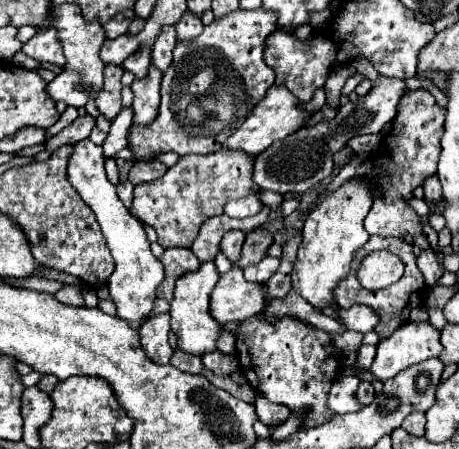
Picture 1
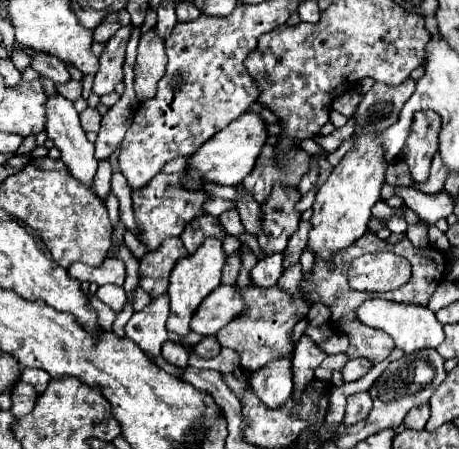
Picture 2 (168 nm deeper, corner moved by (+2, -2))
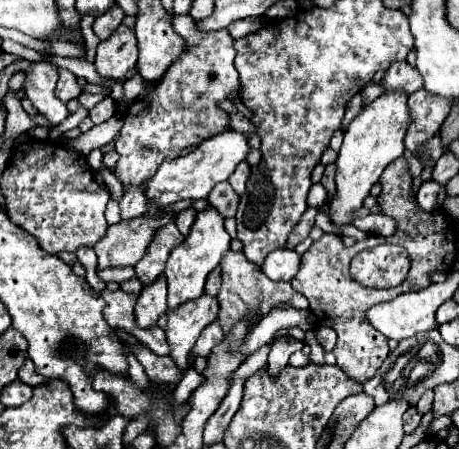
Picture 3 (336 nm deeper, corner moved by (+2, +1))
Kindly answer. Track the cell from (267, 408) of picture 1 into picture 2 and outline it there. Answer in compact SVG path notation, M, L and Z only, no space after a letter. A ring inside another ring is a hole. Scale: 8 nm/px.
M282 357L282 361L270 361L266 369L258 369L258 373L250 377L250 385L268 407L280 407L292 395L294 383L290 365L292 361Z

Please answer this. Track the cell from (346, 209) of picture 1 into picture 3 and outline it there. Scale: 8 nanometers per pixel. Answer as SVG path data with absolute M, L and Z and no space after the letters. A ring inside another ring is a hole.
M402 92L382 94L370 106L366 106L346 128L344 144L336 160L336 192L328 200L328 216L336 226L348 226L354 220L354 212L362 208L370 196L370 188L380 180L384 168L404 156L404 134L410 124L408 96Z

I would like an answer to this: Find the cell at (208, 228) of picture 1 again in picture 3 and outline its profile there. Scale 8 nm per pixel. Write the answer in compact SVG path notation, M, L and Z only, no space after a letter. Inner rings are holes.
M188 208L188 210L184 210L184 212L178 212L178 216L176 216L176 226L178 226L178 230L182 232L182 236L188 236L188 232L190 232L194 220L196 220L196 214L198 214L198 212L196 212L194 208Z

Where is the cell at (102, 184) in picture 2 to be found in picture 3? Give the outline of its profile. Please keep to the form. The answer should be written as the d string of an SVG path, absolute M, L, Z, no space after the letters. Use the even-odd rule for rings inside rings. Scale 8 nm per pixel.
M110 198L108 200L108 208L106 208L105 218L108 220L108 224L118 224L122 218L120 218L120 202Z

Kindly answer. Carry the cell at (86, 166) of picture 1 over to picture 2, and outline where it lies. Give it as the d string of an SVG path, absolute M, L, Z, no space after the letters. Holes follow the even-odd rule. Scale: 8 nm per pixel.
M60 93L52 95L46 99L46 135L48 139L54 141L54 145L62 151L62 161L68 165L70 173L82 181L84 187L92 189L92 179L94 179L94 173L96 173L96 167L98 167L98 161L94 159L94 145L86 139L86 133L80 125L80 119L78 119L78 111L74 109L74 103L64 99Z

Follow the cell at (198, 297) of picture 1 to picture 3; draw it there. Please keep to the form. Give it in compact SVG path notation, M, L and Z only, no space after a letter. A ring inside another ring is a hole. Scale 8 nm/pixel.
M214 208L198 212L198 218L190 234L184 238L184 242L178 248L170 252L170 258L166 264L164 274L168 278L168 310L170 312L178 310L184 302L200 298L204 294L208 274L222 262L228 250L230 250L230 236L224 230L224 218Z

